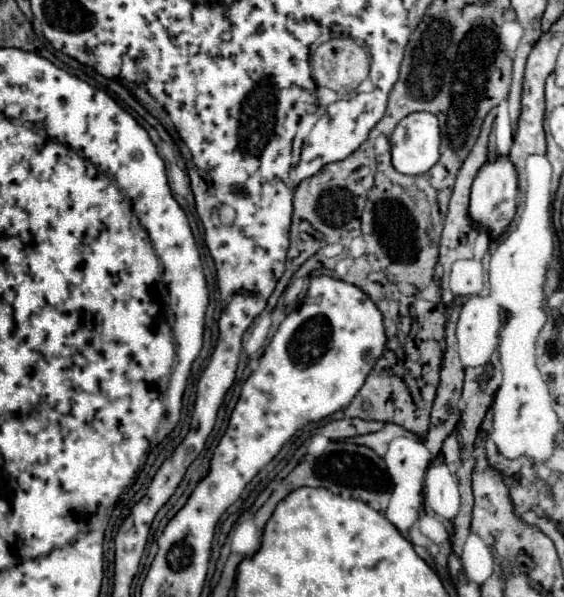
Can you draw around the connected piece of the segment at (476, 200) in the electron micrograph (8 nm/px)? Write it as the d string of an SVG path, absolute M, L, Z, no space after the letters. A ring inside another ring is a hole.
M499 155L493 161L487 161L471 187L471 219L475 219L475 225L479 227L487 227L491 237L497 239L511 223L511 219L515 217L515 209L519 203L519 187L517 187L517 169L513 165L513 161L509 159L509 155Z

